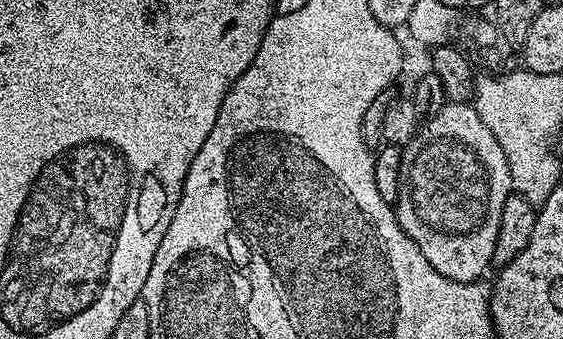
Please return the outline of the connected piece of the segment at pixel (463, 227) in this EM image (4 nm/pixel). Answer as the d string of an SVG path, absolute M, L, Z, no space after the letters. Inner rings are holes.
M448 102L444 104L443 109L436 116L426 117L422 121L421 127L403 148L401 190L399 191L399 201L393 207L401 230L405 230L405 234L409 238L413 238L413 242L417 242L421 254L425 254L429 266L433 266L433 270L437 270L437 274L445 274L445 278L449 278L453 282L473 282L484 275L482 272L486 268L490 269L492 267L491 259L493 258L493 250L497 246L497 234L501 230L501 218L505 210L505 198L509 198L512 195L513 189L511 186L511 174L509 172L509 158L505 154L505 150L501 148L501 142L497 142L497 138L493 136L493 130L490 123L485 119L484 113L482 116L475 109L475 106L471 104L453 104Z

